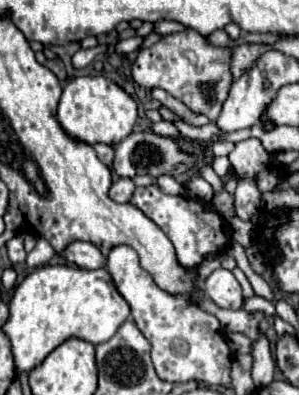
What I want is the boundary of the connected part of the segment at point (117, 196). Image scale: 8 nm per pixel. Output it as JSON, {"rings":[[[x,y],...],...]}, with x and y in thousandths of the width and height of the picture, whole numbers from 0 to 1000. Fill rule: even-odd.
{"rings":[[[398,451],[371,481],[365,481],[365,496],[385,506],[385,511],[431,511],[438,496],[452,486],[452,466],[438,451]]]}

